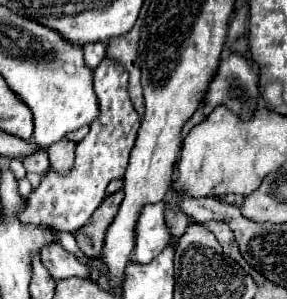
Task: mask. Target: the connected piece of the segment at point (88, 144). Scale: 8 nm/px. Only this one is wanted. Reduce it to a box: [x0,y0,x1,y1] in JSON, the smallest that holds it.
[19,59,141,233]

